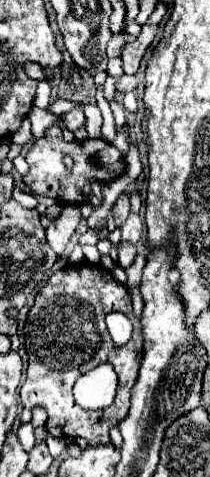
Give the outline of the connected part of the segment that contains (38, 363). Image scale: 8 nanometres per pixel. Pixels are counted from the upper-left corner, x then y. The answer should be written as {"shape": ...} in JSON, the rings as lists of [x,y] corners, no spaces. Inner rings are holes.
{"shape":[[[81,262],[71,264],[71,268],[67,266],[57,270],[41,288],[33,308],[27,314],[25,348],[29,366],[27,380],[21,388],[23,406],[45,406],[49,414],[45,430],[55,438],[85,438],[91,446],[107,446],[111,442],[109,430],[119,426],[119,422],[123,422],[123,418],[127,416],[131,404],[131,388],[137,382],[139,366],[143,360],[141,320],[131,310],[127,288],[117,284],[111,278],[111,272],[99,264]],[[111,310],[125,312],[133,322],[131,340],[121,348],[113,344],[105,326],[105,314]],[[105,362],[109,362],[119,376],[117,400],[105,410],[85,412],[75,404],[71,388],[77,376]]]}

